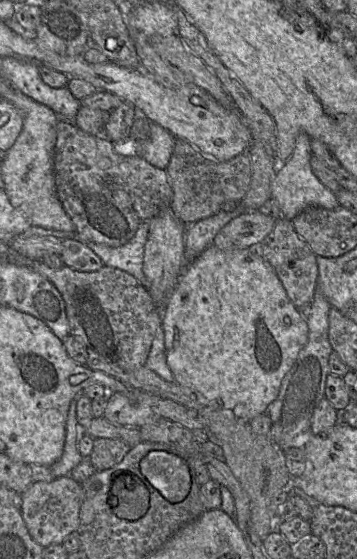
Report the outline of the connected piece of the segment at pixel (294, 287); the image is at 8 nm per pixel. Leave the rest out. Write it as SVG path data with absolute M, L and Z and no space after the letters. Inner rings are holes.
M284 217L276 219L273 230L259 244L249 248L254 250L274 269L287 296L297 309L310 307L314 299L318 279L316 255L309 245L298 235L292 221Z

